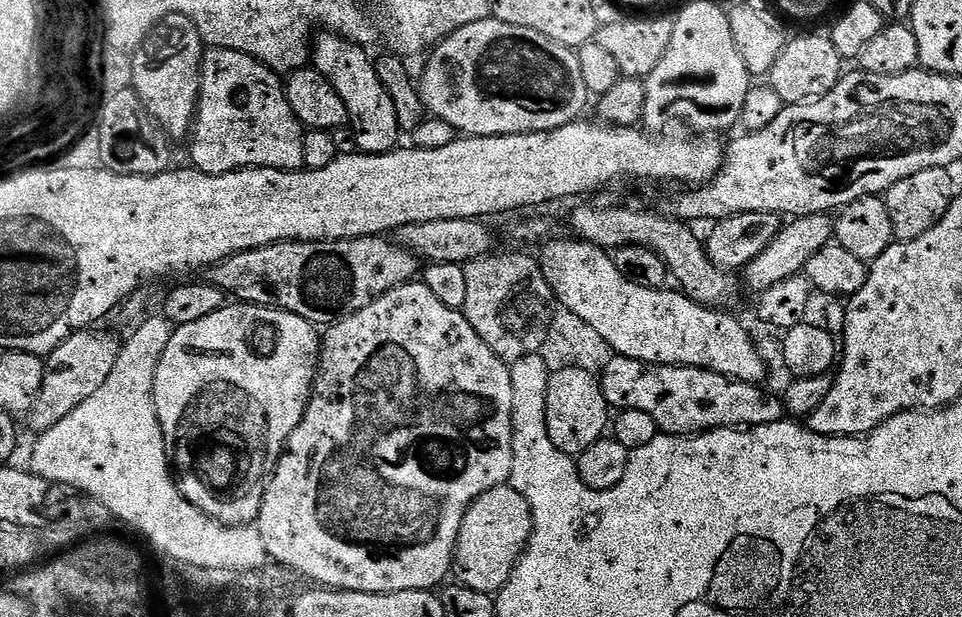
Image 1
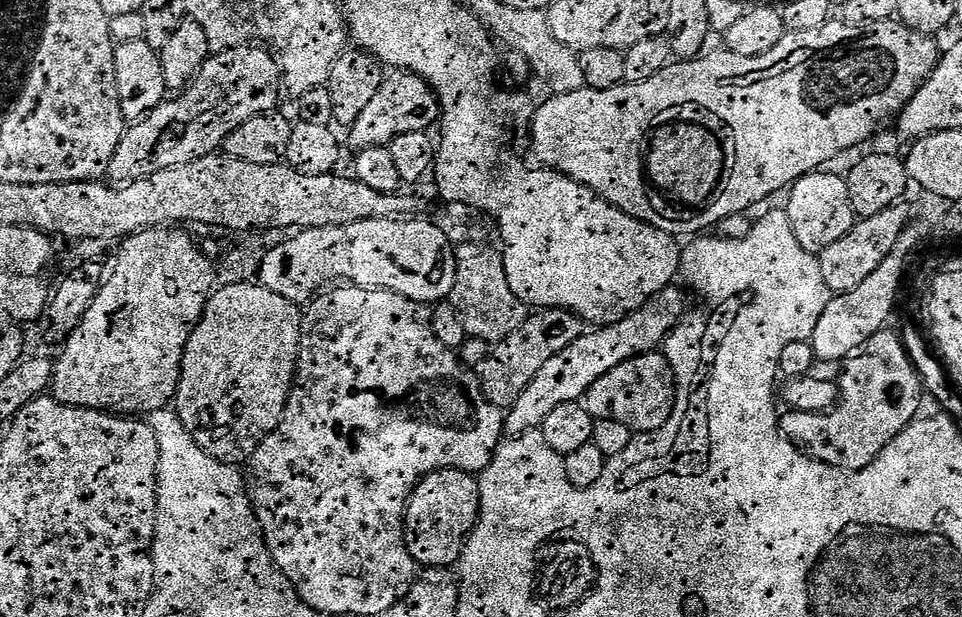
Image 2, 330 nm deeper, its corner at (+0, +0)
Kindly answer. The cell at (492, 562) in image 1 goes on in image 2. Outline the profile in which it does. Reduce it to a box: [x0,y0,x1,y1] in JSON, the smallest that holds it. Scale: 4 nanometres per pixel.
[404,468,480,569]

